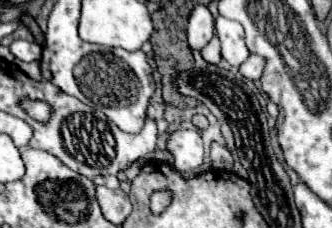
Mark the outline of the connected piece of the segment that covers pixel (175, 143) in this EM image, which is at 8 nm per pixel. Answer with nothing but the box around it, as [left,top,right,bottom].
[167,130,203,172]

